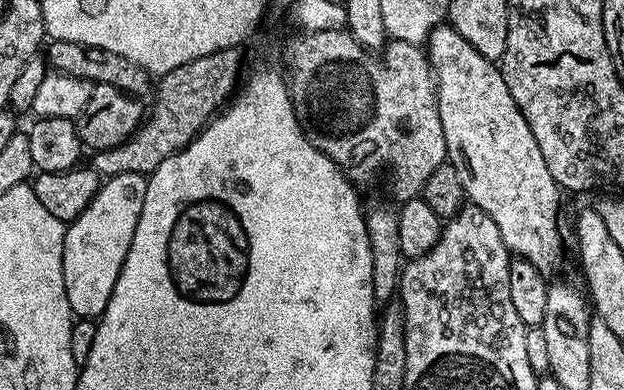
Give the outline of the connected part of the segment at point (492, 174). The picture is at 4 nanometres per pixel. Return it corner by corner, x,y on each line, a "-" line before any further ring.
449,25
435,27
428,40
428,54
434,77
438,80
438,108
440,125
444,125
446,154
456,173
460,173
467,200
484,209
484,213
496,221
496,229
500,229
500,237
504,237
504,245
511,256
536,265
541,275
553,276
553,271
560,270
566,259
562,231
558,228
558,210
562,207
564,195
552,173
548,173
548,165
544,165
540,145
536,145
536,137
532,137
524,113
520,113
516,101
512,101
512,93
508,93
499,64
476,53
458,30

